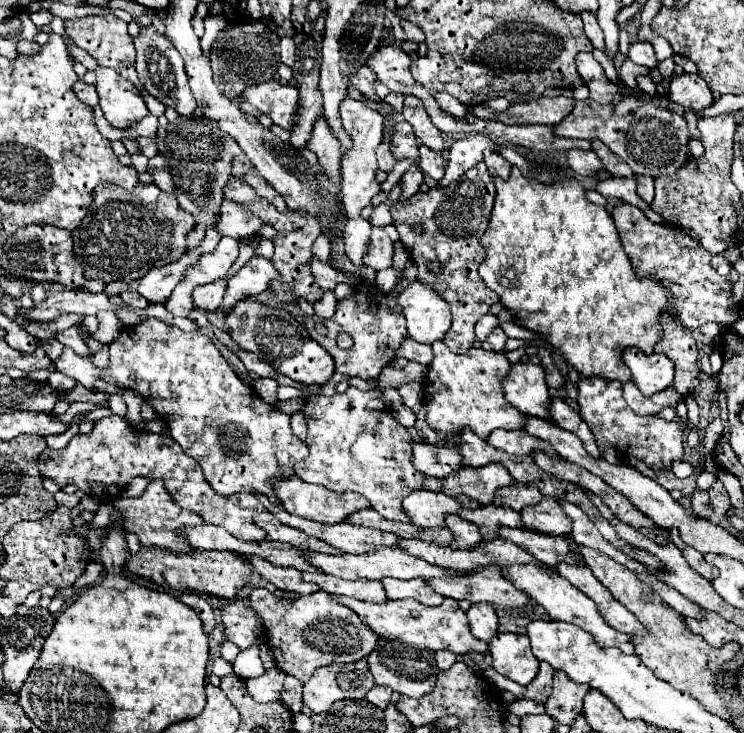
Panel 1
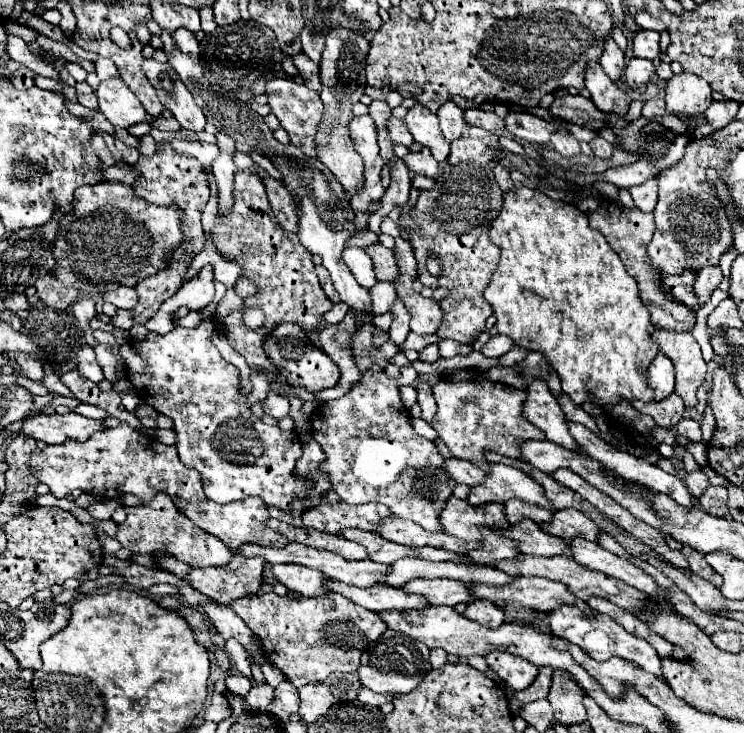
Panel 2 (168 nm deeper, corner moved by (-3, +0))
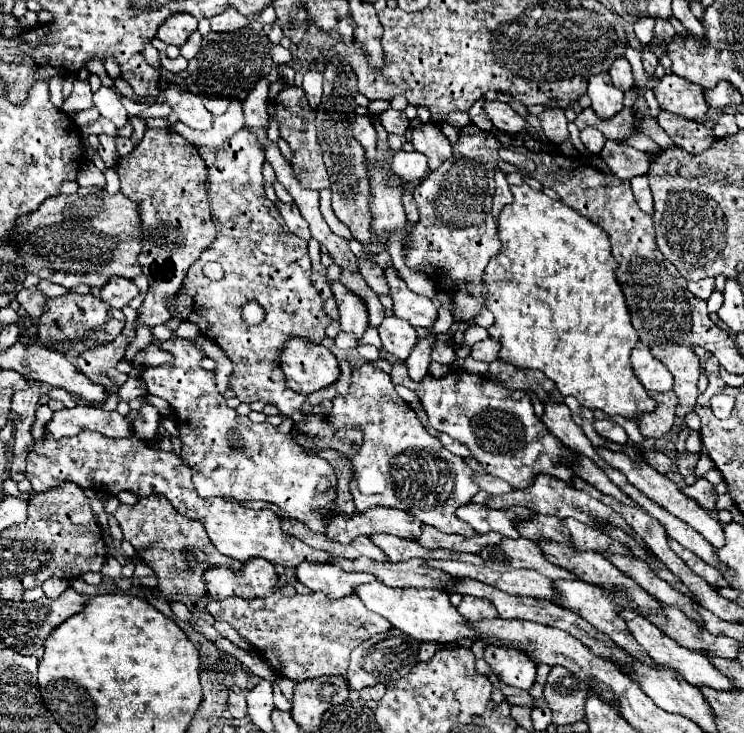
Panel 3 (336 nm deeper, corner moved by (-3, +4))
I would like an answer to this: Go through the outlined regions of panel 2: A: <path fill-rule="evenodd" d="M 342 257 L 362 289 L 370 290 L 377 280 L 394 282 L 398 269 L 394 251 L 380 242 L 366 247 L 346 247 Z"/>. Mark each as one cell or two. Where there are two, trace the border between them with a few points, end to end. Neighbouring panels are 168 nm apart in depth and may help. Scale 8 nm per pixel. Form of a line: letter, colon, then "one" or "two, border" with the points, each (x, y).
A: two, border (366, 248), (365, 250), (370, 256), (377, 279)

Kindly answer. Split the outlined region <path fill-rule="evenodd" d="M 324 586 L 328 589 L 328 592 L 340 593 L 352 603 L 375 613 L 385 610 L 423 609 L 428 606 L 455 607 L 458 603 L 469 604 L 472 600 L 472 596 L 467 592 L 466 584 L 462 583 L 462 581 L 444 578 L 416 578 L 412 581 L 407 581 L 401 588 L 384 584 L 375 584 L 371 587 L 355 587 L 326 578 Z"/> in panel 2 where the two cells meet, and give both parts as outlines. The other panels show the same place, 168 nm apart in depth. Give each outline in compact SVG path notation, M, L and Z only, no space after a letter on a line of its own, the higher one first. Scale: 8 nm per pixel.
M326 578L324 586L328 592L336 592L352 603L375 613L385 610L410 610L427 608L426 599L391 585L375 584L371 587L355 587Z
M416 578L407 581L401 587L404 593L416 594L426 599L428 606L448 606L455 607L458 603L471 602L466 589L466 584L462 581L444 578Z

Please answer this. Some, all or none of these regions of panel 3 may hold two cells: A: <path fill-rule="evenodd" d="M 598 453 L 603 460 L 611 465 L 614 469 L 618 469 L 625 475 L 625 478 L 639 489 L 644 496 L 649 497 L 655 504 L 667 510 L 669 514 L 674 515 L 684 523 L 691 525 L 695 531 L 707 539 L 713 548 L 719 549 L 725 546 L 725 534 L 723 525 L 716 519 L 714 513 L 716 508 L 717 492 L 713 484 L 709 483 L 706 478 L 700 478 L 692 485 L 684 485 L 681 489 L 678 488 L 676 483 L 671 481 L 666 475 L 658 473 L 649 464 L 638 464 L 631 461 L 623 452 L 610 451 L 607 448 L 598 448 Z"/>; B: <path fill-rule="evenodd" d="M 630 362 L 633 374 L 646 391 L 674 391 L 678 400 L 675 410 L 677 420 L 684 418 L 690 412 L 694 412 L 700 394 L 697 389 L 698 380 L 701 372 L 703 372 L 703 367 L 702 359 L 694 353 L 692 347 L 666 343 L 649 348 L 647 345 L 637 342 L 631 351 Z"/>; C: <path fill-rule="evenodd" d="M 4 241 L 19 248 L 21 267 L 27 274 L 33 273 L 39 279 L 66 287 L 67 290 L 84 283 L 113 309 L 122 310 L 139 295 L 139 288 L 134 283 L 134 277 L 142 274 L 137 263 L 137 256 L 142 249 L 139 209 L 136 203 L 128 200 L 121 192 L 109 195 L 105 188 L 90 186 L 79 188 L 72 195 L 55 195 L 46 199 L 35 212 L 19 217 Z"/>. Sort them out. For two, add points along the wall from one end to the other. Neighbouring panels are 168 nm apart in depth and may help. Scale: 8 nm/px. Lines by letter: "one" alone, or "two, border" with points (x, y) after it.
A: two, border (679, 490), (696, 502), (713, 513)
B: two, border (650, 348), (650, 354), (672, 376), (672, 389)
C: two, border (133, 280), (124, 276), (113, 275), (96, 291)

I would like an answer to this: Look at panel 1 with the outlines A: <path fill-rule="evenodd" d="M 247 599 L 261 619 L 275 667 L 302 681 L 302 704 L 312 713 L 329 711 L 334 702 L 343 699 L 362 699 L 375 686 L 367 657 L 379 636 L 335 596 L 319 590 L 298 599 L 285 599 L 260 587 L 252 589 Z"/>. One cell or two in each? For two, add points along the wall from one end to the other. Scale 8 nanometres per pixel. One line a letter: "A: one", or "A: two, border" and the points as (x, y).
A: two, border (366, 660), (361, 659), (346, 663), (330, 663), (318, 666), (302, 683)

